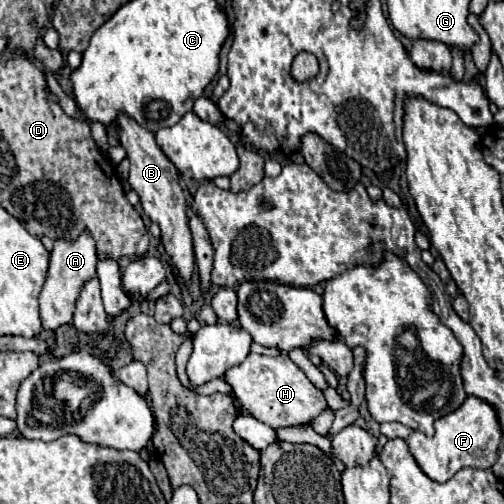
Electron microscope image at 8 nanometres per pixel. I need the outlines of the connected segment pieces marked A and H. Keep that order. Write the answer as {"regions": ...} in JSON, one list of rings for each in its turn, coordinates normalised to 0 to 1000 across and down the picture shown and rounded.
{"regions":[[[[163,456],[151,476],[107,476],[95,552],[79,579],[79,631],[87,651],[107,655],[123,643],[143,639],[147,599],[163,563],[190,548],[190,516],[190,480],[175,456]]],[[[560,698],[552,706],[492,702],[492,710],[448,734],[444,754],[460,766],[468,794],[516,837],[540,849],[575,849],[615,841],[639,813],[651,810],[639,774],[631,774],[607,742]]]]}

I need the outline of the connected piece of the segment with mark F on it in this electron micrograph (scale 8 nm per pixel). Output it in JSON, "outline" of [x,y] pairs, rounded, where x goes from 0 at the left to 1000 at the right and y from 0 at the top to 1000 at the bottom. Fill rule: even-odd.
{"outline":[[[929,786],[929,794],[905,817],[865,833],[861,849],[865,861],[857,869],[845,869],[837,857],[817,857],[806,873],[825,921],[861,956],[885,956],[913,929],[925,925],[964,933],[984,917],[996,857],[992,845],[984,841],[984,817],[976,817],[976,810],[968,810],[968,802],[960,802],[956,794]]]}

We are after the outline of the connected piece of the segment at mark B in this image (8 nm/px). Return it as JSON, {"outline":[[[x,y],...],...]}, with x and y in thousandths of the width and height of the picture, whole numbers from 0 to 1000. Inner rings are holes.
{"outline":[[[234,226],[230,238],[234,266],[238,266],[238,286],[254,306],[258,317],[258,353],[254,365],[274,381],[282,417],[290,429],[310,440],[321,456],[321,484],[341,512],[345,528],[353,532],[357,548],[377,560],[381,536],[385,536],[385,492],[381,492],[381,464],[373,452],[373,433],[369,433],[369,397],[361,385],[361,373],[353,365],[353,337],[349,329],[329,313],[329,306],[317,298],[310,286],[310,270],[282,254],[266,234],[250,226]]]}

